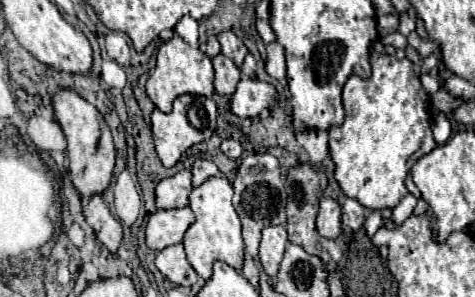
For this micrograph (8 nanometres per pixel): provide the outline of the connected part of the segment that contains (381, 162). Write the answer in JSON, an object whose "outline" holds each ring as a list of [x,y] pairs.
{"outline":[[[381,41],[373,43],[371,51],[371,67],[373,73],[369,79],[359,79],[357,75],[351,75],[343,87],[343,105],[345,105],[345,121],[339,127],[329,129],[329,153],[335,161],[335,179],[341,185],[341,191],[357,199],[367,209],[393,209],[403,195],[407,195],[405,189],[405,175],[417,160],[408,163],[408,160],[416,153],[418,158],[424,155],[421,149],[431,149],[437,146],[432,132],[431,111],[429,111],[429,95],[419,83],[419,65],[411,63],[409,59],[397,59],[393,55],[383,53]]]}

